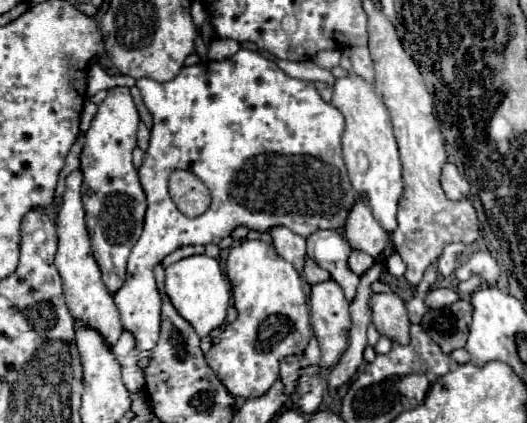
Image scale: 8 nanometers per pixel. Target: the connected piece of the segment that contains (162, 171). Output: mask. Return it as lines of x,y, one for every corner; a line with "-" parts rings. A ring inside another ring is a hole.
241,48
227,60
185,66
173,80
163,84
151,78
139,78
137,88
153,116
149,148
145,150
139,168
139,180
147,198
147,214
143,234
129,256
125,284
115,294
115,300
123,328
131,330
137,338
137,346
141,348
141,368
145,368
149,348
153,348
159,336
161,296
155,286
153,268
169,252
187,244
219,244
219,240
229,236
239,224
259,232
283,224
303,238
319,228
335,230
337,224
333,212
347,212
345,188
352,188
352,185
341,158
341,134
345,126
341,112
321,100
313,82
287,76
273,58
-
173,170
189,170
209,188
211,206
201,216
187,218
177,210
167,190

